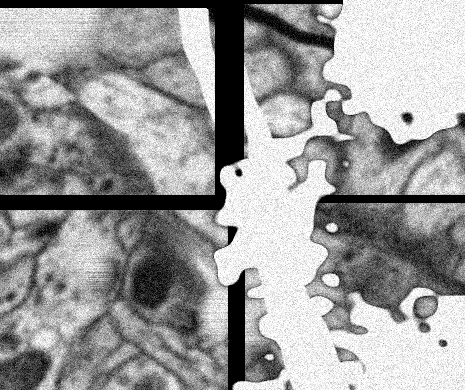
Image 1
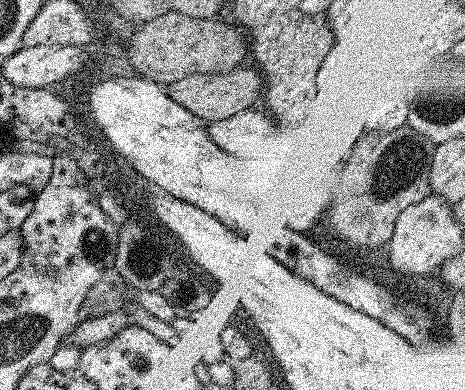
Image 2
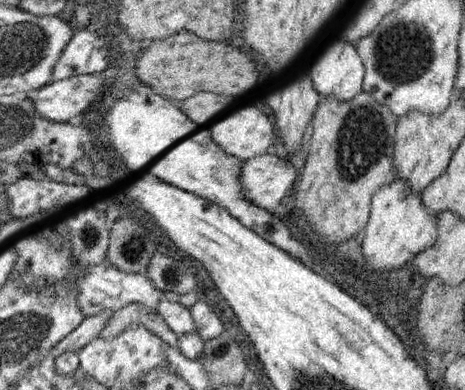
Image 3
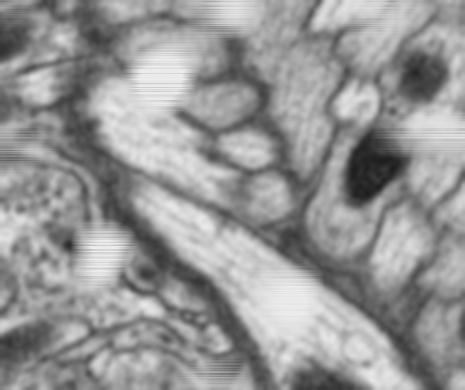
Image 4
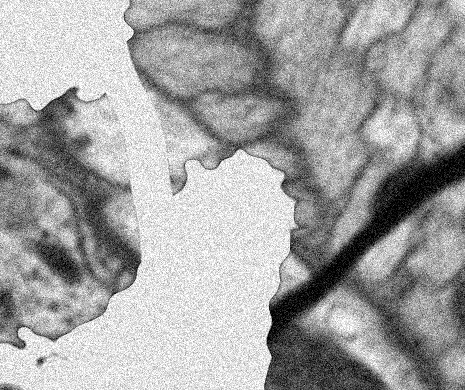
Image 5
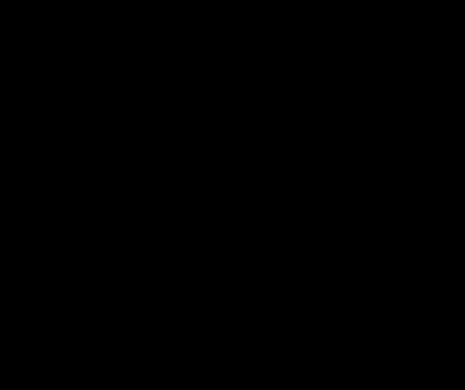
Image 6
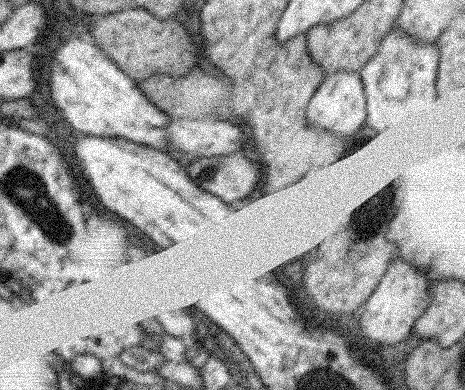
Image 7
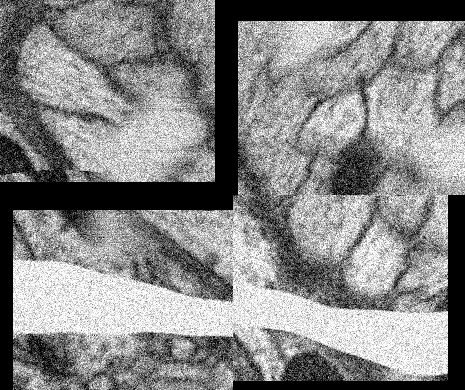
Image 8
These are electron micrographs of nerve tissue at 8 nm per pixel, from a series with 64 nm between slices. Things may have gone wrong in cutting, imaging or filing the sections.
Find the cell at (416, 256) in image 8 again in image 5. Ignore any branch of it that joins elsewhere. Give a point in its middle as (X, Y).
(447, 248)

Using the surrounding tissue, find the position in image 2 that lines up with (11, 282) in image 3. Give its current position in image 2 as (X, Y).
(9, 286)

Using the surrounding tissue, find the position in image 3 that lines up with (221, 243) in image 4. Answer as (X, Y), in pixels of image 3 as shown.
(205, 223)

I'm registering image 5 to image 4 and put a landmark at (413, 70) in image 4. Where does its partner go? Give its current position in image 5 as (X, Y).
(445, 87)

